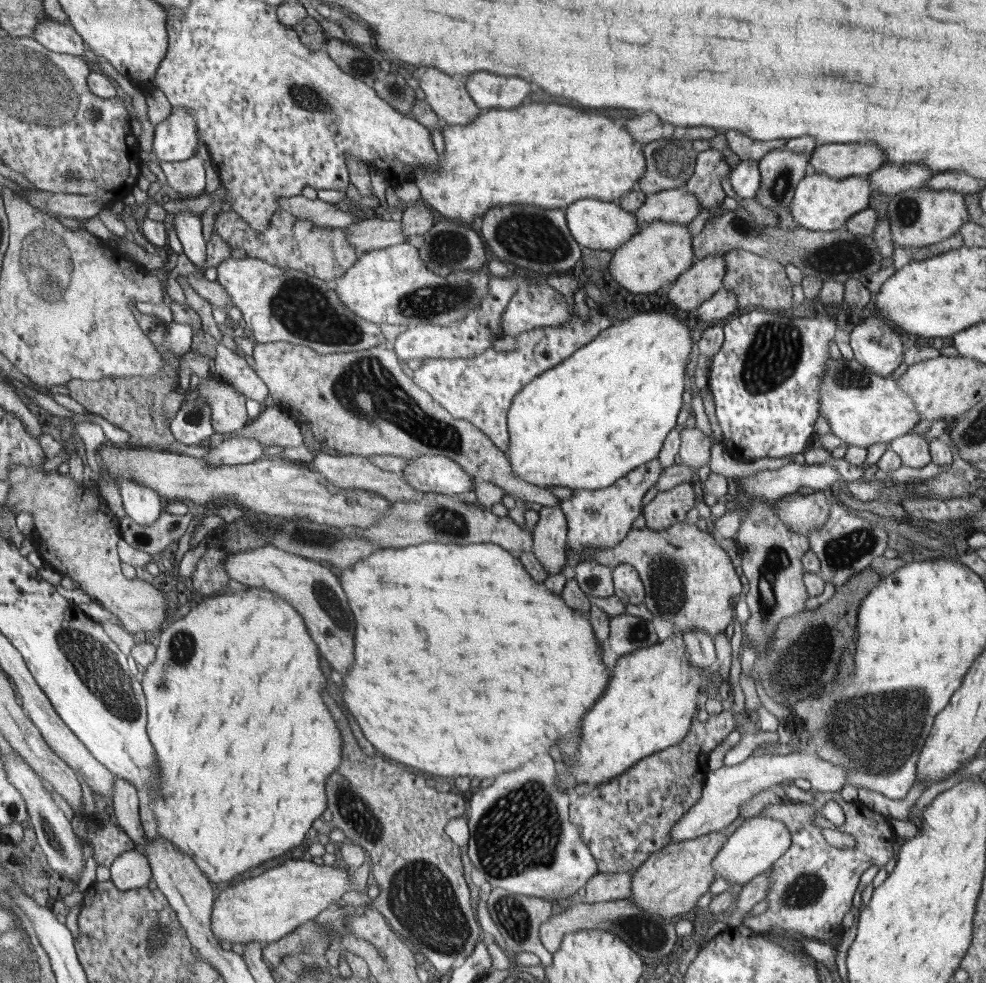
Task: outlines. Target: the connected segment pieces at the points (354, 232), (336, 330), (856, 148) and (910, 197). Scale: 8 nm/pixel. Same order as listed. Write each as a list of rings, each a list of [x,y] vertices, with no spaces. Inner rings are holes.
[[[381,216],[374,219],[356,220],[345,228],[350,244],[358,248],[358,252],[406,243],[409,237],[402,230],[402,222],[385,220]]]
[[[228,258],[215,266],[215,281],[230,294],[253,332],[254,342],[284,341],[329,355],[380,346],[384,336],[373,321],[356,316],[342,304],[333,284],[301,270],[278,268],[256,258]]]
[[[870,140],[852,144],[818,145],[810,154],[810,169],[834,178],[866,176],[886,165],[886,154]]]
[[[920,188],[891,195],[885,219],[890,222],[890,236],[894,248],[903,246],[916,250],[954,236],[960,227],[970,220],[970,216],[964,194]]]

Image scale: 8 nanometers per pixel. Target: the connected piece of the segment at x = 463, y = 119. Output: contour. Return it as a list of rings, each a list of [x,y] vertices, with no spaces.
[[[428,67],[418,82],[429,108],[448,125],[466,125],[477,119],[477,104],[469,94],[463,75],[450,75]]]

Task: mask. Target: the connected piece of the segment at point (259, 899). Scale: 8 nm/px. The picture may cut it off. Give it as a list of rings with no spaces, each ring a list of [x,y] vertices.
[[[290,859],[235,885],[220,887],[215,895],[210,927],[214,937],[232,944],[277,942],[322,910],[338,903],[348,886],[345,864],[316,866],[312,861]]]

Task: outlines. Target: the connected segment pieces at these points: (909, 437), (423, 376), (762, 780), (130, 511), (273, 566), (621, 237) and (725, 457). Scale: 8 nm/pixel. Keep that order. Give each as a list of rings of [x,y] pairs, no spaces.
[[[908,432],[892,440],[889,448],[896,452],[901,466],[922,468],[931,462],[929,444],[924,436],[916,432]]]
[[[606,297],[606,301],[608,302],[607,306],[598,304],[598,310],[590,309],[590,317],[587,322],[579,316],[578,312],[574,311],[566,326],[558,326],[558,328],[546,326],[514,336],[516,348],[510,350],[510,352],[496,352],[493,348],[490,348],[474,358],[452,358],[452,360],[448,360],[448,358],[430,358],[424,360],[420,368],[412,374],[414,376],[413,380],[418,385],[421,385],[423,389],[426,389],[426,392],[429,392],[430,396],[438,401],[438,404],[443,405],[453,417],[458,420],[472,421],[497,445],[498,449],[507,450],[510,446],[511,438],[508,416],[510,406],[513,406],[514,398],[524,390],[524,386],[533,378],[566,360],[575,350],[586,346],[594,338],[597,338],[602,331],[605,331],[606,328],[613,326],[614,320],[622,318],[616,312],[616,307],[624,308],[624,306],[610,304],[610,297]]]
[[[807,750],[787,755],[766,754],[763,756],[750,755],[746,760],[734,766],[722,766],[710,771],[706,776],[706,784],[702,788],[702,798],[670,830],[671,842],[690,840],[705,834],[719,832],[730,826],[739,816],[740,806],[751,799],[754,794],[765,790],[773,784],[804,778],[812,784],[812,789],[822,792],[839,791],[846,783],[846,768],[840,767],[838,762],[832,764],[822,760],[816,753]]]
[[[117,478],[116,482],[125,512],[137,524],[149,526],[164,512],[159,495],[145,484],[127,478]]]
[[[272,544],[230,556],[225,559],[225,569],[230,579],[248,587],[276,593],[282,600],[289,601],[294,608],[298,608],[298,612],[306,616],[306,628],[310,628],[310,636],[318,640],[322,656],[332,664],[334,670],[346,672],[346,668],[354,660],[354,616],[346,602],[342,586],[332,571],[317,561],[284,551]]]
[[[580,199],[565,209],[568,218],[570,232],[578,240],[582,240],[582,246],[598,251],[614,252],[624,244],[629,243],[640,230],[637,217],[620,204],[598,199]]]
[[[714,438],[709,467],[711,473],[720,474],[726,479],[730,477],[747,478],[757,474],[758,471],[779,470],[791,463],[790,457],[792,456],[777,459],[765,457],[754,460],[739,460],[732,457],[731,453]]]

